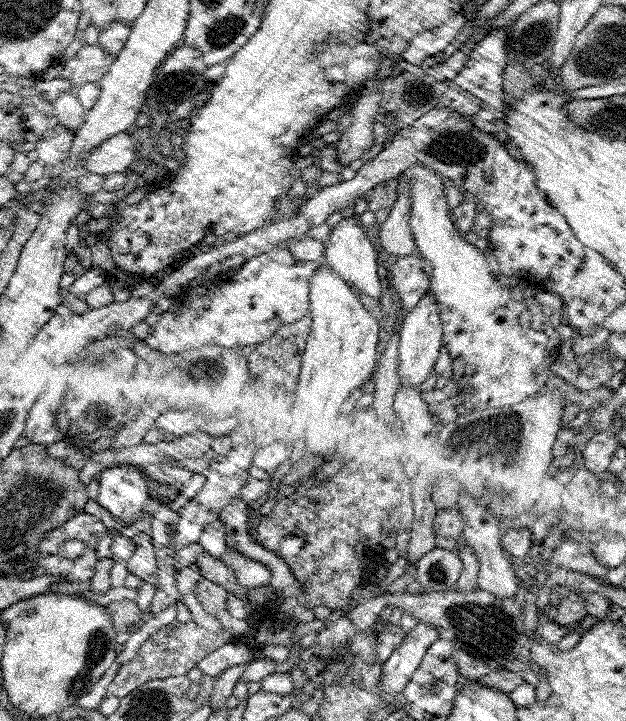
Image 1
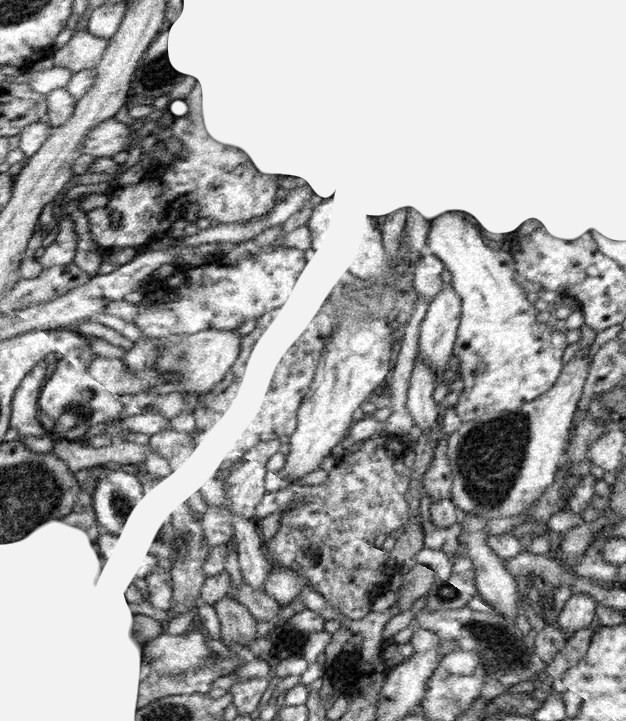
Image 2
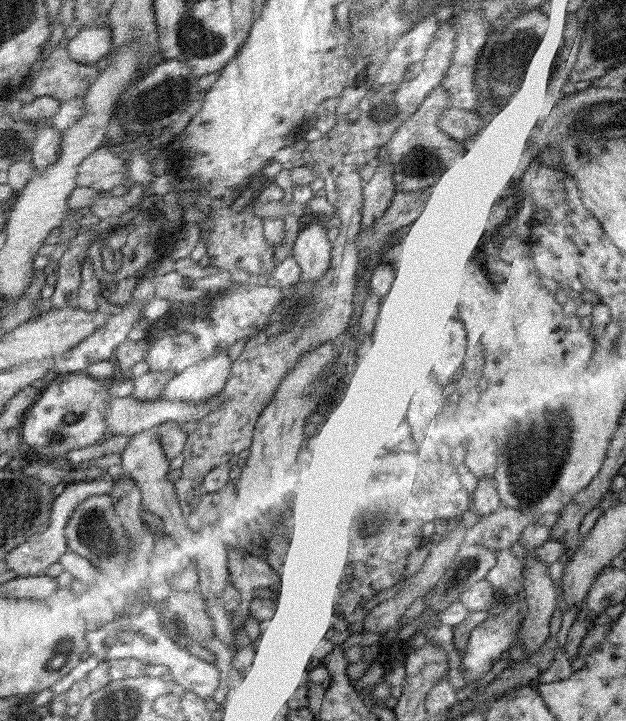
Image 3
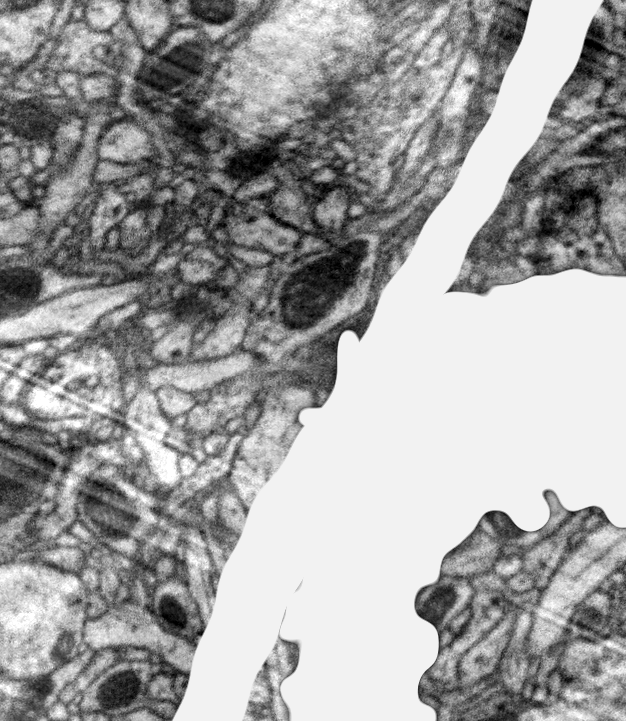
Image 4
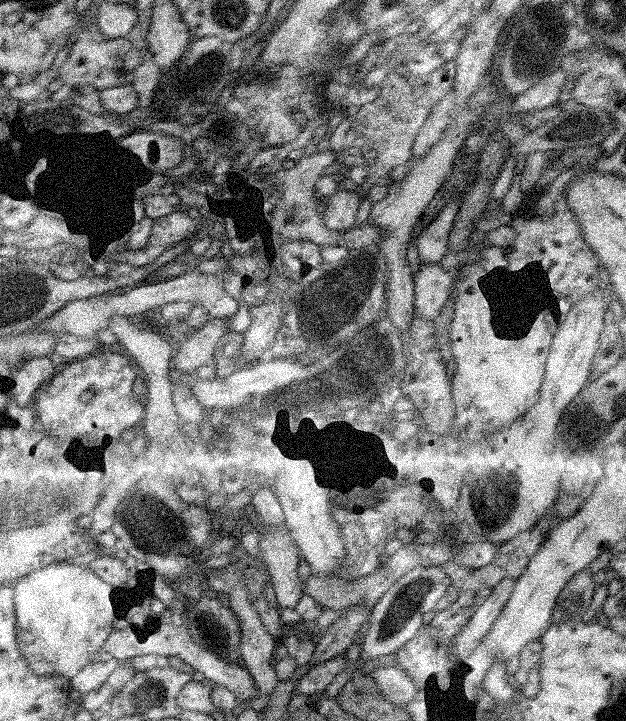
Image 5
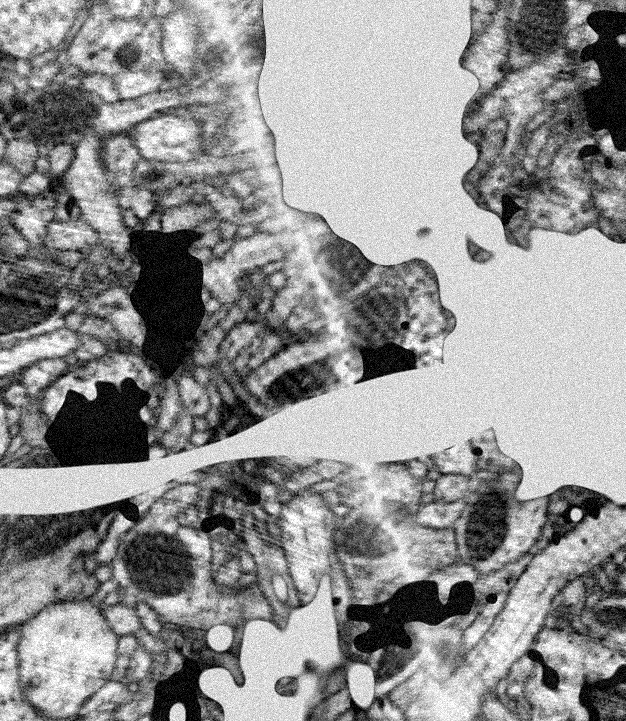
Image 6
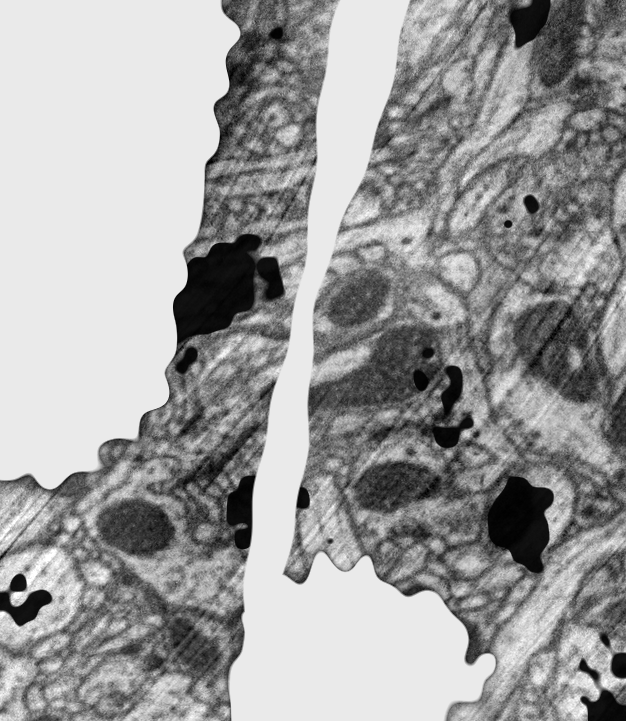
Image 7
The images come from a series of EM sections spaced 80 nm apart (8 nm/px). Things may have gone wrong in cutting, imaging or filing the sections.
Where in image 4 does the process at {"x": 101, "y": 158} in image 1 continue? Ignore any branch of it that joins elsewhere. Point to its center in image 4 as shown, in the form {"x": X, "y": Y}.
{"x": 124, "y": 142}

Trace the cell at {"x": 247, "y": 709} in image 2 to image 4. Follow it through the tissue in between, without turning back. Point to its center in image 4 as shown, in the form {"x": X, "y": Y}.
{"x": 131, "y": 625}

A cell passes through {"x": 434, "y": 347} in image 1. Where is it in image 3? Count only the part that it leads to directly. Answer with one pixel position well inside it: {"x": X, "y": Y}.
{"x": 447, "y": 352}

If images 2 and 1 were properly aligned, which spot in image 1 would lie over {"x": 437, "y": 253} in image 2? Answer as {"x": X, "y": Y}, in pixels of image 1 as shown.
{"x": 419, "y": 248}

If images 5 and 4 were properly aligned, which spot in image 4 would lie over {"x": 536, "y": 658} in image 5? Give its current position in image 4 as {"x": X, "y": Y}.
{"x": 555, "y": 671}

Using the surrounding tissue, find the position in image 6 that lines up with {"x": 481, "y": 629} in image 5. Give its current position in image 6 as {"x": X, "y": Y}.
{"x": 472, "y": 645}

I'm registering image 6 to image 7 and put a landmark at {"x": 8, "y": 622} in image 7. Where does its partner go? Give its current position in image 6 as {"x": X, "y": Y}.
{"x": 46, "y": 678}

